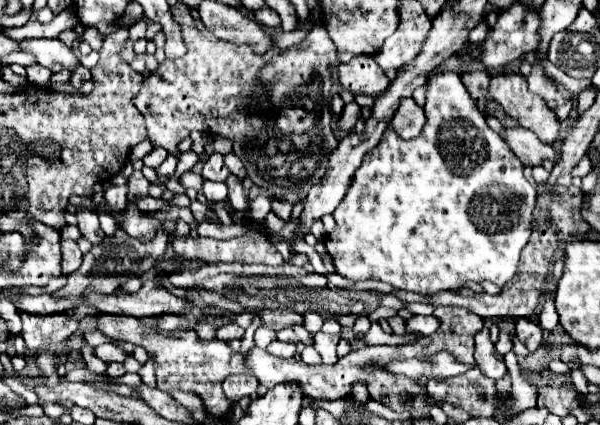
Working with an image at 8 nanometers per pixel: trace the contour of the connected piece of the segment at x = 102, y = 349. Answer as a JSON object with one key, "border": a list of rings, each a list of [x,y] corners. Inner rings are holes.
{"border":[[[110,342],[94,348],[92,354],[98,356],[100,360],[104,360],[104,362],[124,362],[124,358],[126,358],[126,354],[124,354],[122,350],[118,350],[118,348],[116,348],[114,344],[110,344]]]}

